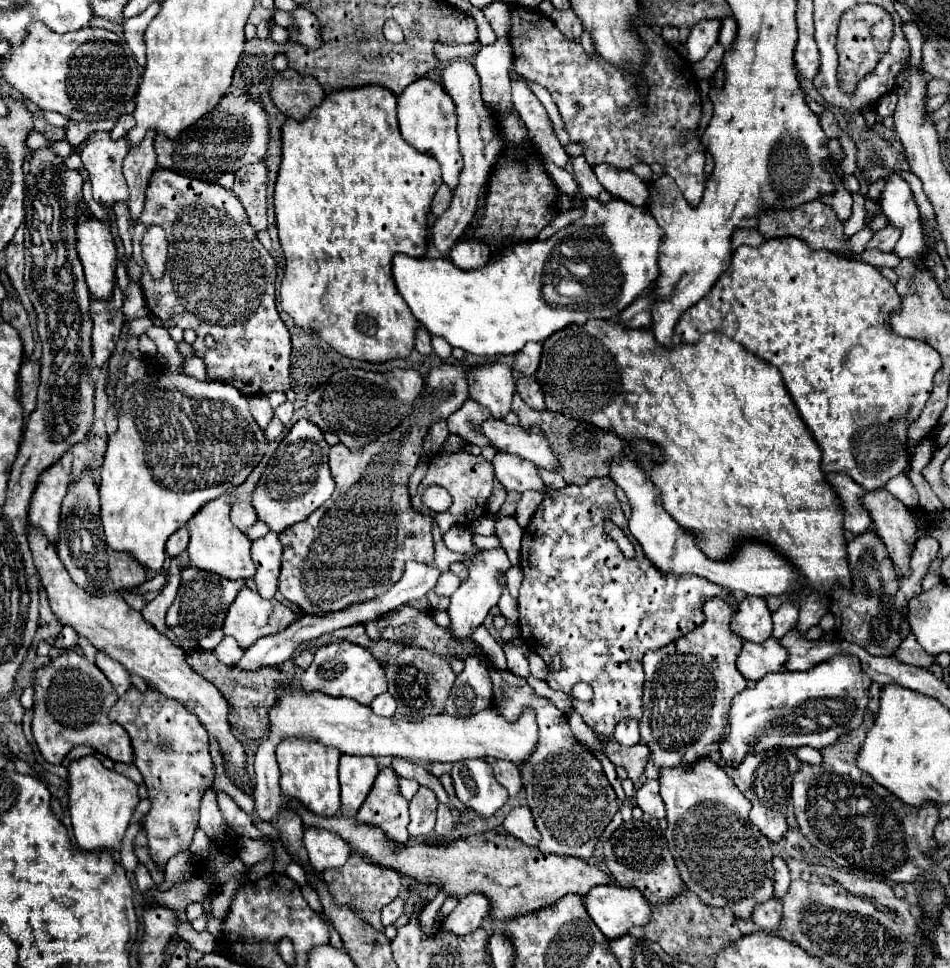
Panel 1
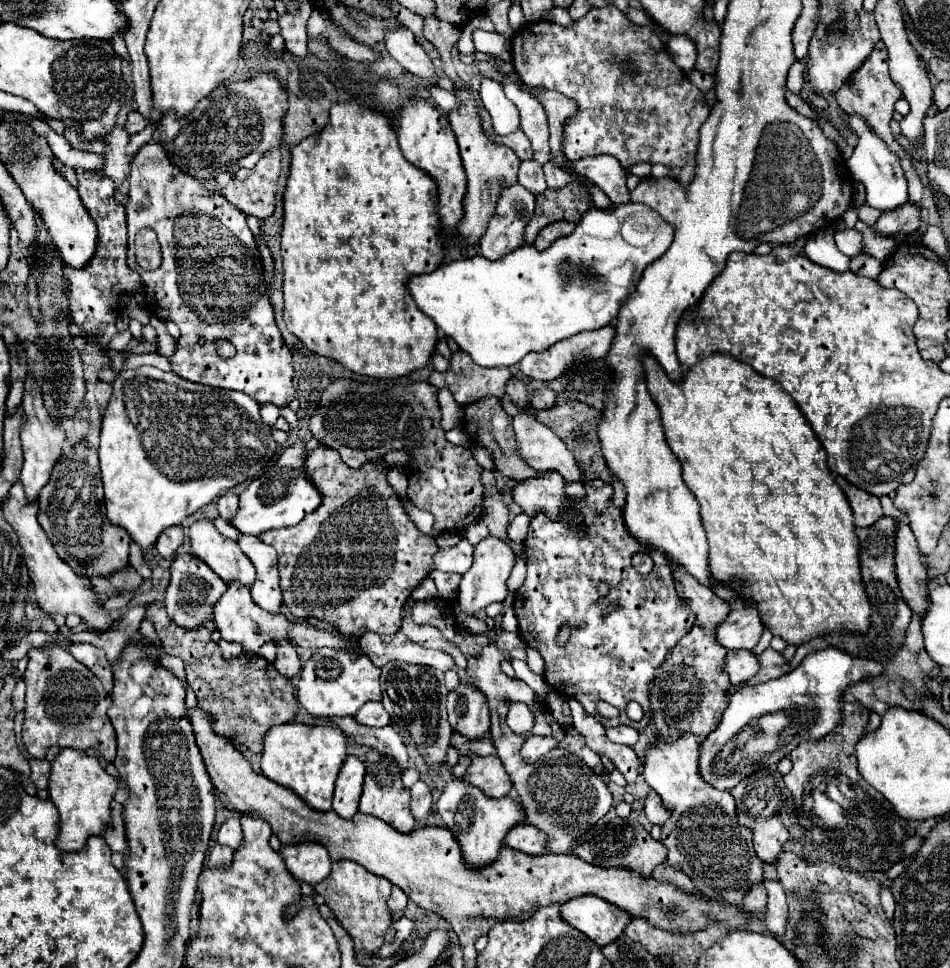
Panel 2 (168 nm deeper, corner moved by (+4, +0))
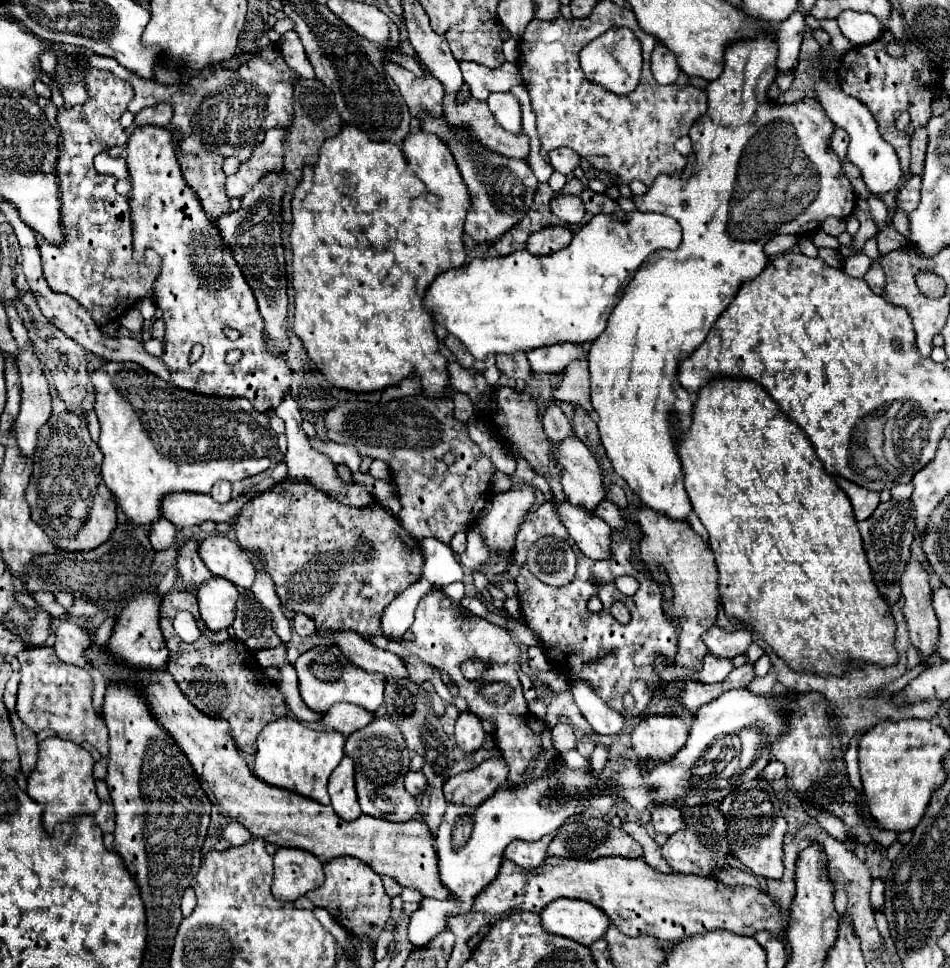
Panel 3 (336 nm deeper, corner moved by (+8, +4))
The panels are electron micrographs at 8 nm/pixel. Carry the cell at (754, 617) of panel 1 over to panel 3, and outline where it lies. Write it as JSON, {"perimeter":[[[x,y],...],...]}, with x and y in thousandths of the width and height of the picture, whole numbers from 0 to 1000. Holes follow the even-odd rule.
{"perimeter":[[[749,647],[747,651],[743,651],[739,661],[745,667],[747,676],[756,680],[775,680],[777,676],[783,676],[792,665],[792,657],[787,651],[762,653],[756,647]]]}

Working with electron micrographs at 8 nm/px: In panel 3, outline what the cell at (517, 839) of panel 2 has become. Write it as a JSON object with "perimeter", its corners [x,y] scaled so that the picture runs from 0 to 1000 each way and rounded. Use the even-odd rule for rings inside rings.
{"perimeter":[[[583,860],[577,862],[577,864],[573,864],[573,868],[560,870],[560,872],[552,872],[549,868],[541,868],[539,872],[535,872],[531,884],[535,888],[539,888],[543,895],[552,897],[552,899],[562,899],[562,897],[566,897],[573,890],[577,868],[581,864],[583,864]]]}

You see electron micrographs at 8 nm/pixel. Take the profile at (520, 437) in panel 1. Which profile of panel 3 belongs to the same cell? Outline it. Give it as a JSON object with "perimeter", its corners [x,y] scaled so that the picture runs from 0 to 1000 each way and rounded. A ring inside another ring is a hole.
{"perimeter":[[[598,452],[583,461],[583,471],[592,483],[589,494],[598,517],[625,531],[627,523],[638,514],[636,488],[627,471],[608,452]]]}

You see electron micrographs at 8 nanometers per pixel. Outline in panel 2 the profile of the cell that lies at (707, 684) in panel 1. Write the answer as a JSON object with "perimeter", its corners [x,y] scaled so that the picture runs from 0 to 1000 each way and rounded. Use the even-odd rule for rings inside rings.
{"perimeter":[[[707,585],[707,591],[712,605],[716,605],[718,618],[733,634],[733,643],[728,651],[701,676],[703,680],[691,690],[684,709],[686,752],[693,767],[712,767],[722,756],[728,756],[741,764],[758,748],[758,740],[766,729],[766,713],[771,711],[768,700],[762,694],[766,671],[754,661],[754,649],[766,636],[768,624],[756,618],[747,607],[739,605],[731,595],[724,595],[720,587]]]}

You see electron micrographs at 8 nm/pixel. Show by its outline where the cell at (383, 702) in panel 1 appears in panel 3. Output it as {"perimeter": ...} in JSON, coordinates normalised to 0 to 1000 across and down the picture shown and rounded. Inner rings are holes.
{"perimeter":[[[352,727],[339,738],[341,754],[360,756],[362,760],[368,760],[371,756],[383,752],[383,748],[389,748],[394,744],[394,738],[383,736],[383,731],[375,731],[375,727]]]}

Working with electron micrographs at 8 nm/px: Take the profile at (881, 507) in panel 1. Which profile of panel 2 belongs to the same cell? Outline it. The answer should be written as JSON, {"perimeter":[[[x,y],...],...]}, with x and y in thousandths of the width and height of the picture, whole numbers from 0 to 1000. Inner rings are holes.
{"perimeter":[[[943,541],[943,597],[949,610],[949,618],[968,636],[977,628],[977,607],[975,607],[975,585],[964,562],[964,556],[956,541]]]}

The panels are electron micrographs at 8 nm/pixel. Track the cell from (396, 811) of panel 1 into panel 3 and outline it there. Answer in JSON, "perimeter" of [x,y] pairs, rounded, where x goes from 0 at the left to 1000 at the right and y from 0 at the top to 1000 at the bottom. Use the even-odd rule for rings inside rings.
{"perimeter":[[[394,742],[392,748],[379,752],[377,756],[364,762],[362,771],[364,781],[373,785],[375,795],[375,818],[379,835],[385,843],[411,847],[411,849],[429,849],[440,839],[436,822],[425,814],[425,802],[432,795],[432,779],[423,762],[421,752],[406,742]],[[413,826],[417,833],[402,833],[398,829]]]}

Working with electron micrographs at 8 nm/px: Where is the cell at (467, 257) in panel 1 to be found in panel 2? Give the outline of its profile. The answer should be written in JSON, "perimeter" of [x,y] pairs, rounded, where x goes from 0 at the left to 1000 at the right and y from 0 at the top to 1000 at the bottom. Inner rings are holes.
{"perimeter":[[[482,95],[484,99],[484,112],[480,116],[474,116],[474,130],[482,143],[482,151],[484,151],[484,161],[491,174],[491,182],[493,182],[493,198],[486,207],[488,213],[488,225],[482,231],[482,246],[484,246],[484,256],[499,256],[505,246],[509,244],[516,225],[520,223],[522,217],[522,209],[524,202],[528,198],[528,194],[539,192],[543,188],[545,182],[545,171],[547,171],[547,163],[535,153],[535,151],[524,151],[520,149],[507,134],[507,126],[501,114],[501,105],[493,95]]]}

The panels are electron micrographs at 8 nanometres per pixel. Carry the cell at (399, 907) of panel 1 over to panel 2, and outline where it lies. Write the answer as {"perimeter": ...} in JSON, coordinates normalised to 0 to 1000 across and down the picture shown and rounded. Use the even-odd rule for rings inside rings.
{"perimeter":[[[415,915],[413,917],[413,924],[408,928],[408,940],[411,940],[411,944],[425,942],[427,940],[427,932],[429,932],[429,926],[419,915]]]}

